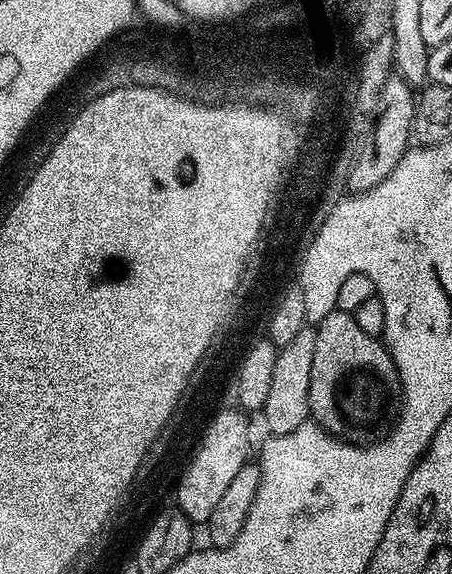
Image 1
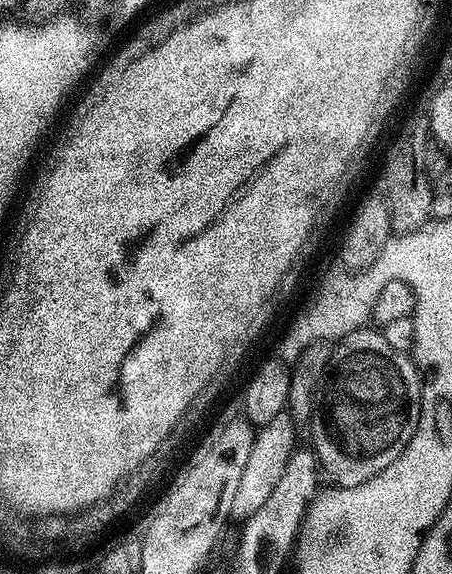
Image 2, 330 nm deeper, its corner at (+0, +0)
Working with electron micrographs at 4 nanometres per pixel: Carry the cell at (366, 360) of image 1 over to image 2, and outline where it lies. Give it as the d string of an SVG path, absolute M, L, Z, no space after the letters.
M361 326L358 331L335 341L328 358L326 388L327 384L328 400L332 404L320 402L312 409L311 447L319 467L323 471L325 468L336 479L337 485L361 484L386 470L386 466L390 466L390 462L394 462L394 458L398 458L402 450L406 450L410 438L414 438L420 417L421 373L411 355L394 350L394 346L386 342L383 331Z

